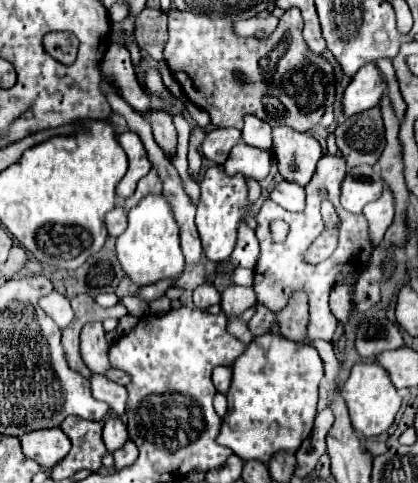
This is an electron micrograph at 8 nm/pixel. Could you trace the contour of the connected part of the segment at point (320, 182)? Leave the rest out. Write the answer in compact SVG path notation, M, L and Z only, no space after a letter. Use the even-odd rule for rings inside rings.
M324 155L318 161L316 173L312 177L312 181L306 185L306 209L302 213L291 213L276 205L274 201L266 199L256 221L256 237L260 241L260 257L258 257L258 265L254 267L254 293L258 297L258 303L266 305L274 315L280 313L290 297L294 295L294 291L304 291L308 295L308 305L310 305L310 321L308 321L308 339L316 341L332 341L334 331L338 327L338 319L332 315L330 307L328 307L328 295L332 291L332 287L336 285L336 277L346 277L346 275L358 275L368 267L370 255L374 251L374 245L370 241L368 235L368 221L364 215L356 215L346 211L340 205L340 185L346 177L346 161L340 155ZM320 189L326 189L326 199L334 203L338 215L340 215L340 227L342 227L342 245L336 247L336 251L322 263L318 265L310 265L304 263L304 251L308 251L308 247L312 245L312 241L322 233L324 229L324 221L320 217ZM272 219L284 219L290 225L290 233L288 239L280 245L276 245L270 239L270 221Z

